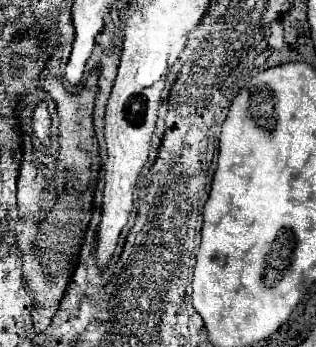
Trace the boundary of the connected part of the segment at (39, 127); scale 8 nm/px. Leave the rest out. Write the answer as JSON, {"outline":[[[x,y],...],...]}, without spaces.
{"outline":[[[38,102],[34,106],[34,110],[32,110],[32,132],[46,148],[52,146],[52,142],[50,142],[50,126],[52,126],[52,120],[50,120],[50,114],[48,114],[48,104]]]}

